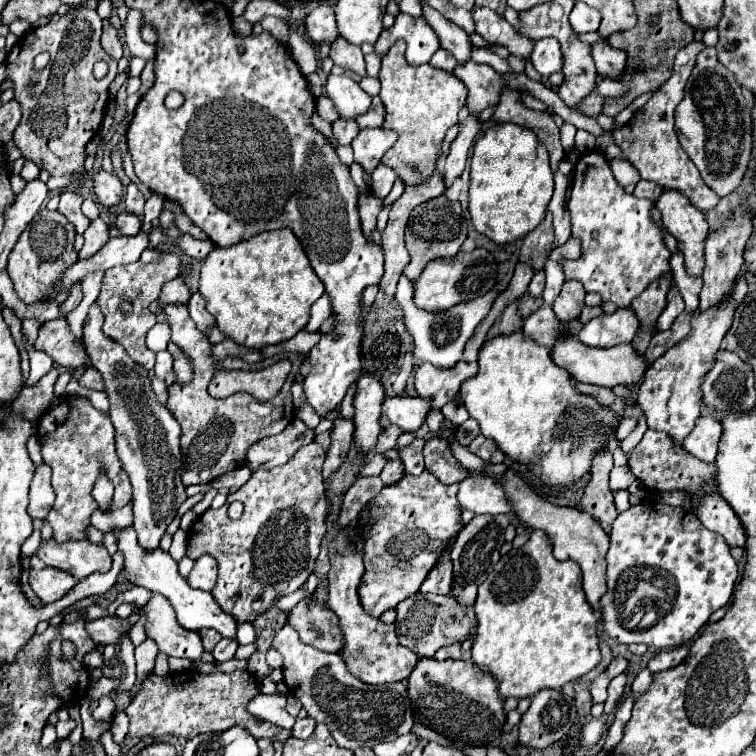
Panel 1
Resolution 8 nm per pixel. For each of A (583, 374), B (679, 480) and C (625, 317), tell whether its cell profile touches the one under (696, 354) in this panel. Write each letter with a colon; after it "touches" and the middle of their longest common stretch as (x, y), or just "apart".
A: touches (644, 373)
B: touches (667, 435)
C: apart

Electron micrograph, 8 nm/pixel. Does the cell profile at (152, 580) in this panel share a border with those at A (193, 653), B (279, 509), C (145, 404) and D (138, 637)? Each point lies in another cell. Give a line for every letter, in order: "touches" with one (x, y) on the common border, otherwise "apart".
A: touches (175, 613)
B: touches (222, 608)
C: touches (141, 545)
D: apart

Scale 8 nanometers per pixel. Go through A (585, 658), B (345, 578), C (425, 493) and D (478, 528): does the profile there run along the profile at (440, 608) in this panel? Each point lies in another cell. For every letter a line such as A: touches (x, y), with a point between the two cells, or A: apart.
A: touches (475, 620)
B: touches (402, 644)
C: touches (406, 598)
D: touches (459, 602)

